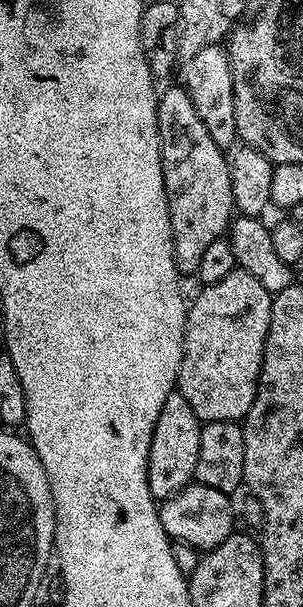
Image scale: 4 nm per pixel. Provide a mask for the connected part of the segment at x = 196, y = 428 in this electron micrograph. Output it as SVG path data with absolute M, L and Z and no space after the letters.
M175 390L169 395L167 402L163 402L163 410L153 431L149 451L149 489L154 500L160 502L168 496L174 496L194 479L195 466L199 462L202 423L181 392Z

